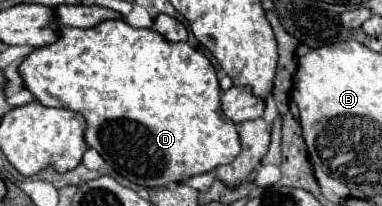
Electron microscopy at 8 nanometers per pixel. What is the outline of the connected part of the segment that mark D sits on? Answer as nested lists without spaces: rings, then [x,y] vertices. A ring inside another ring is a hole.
[[[105,20],[95,28],[69,28],[63,26],[61,28],[61,38],[49,46],[37,48],[29,54],[29,58],[23,60],[23,64],[19,66],[19,72],[23,76],[25,88],[31,90],[31,94],[43,104],[43,106],[55,106],[55,108],[69,108],[73,112],[83,114],[85,122],[87,122],[87,130],[85,130],[85,140],[91,148],[95,148],[103,160],[123,178],[127,178],[133,184],[139,186],[149,186],[149,188],[165,188],[173,182],[183,182],[191,176],[203,174],[203,172],[211,172],[221,164],[229,164],[233,162],[239,152],[239,132],[237,132],[237,124],[231,122],[223,112],[221,112],[221,88],[219,88],[219,80],[215,74],[215,68],[211,66],[209,58],[205,54],[201,54],[199,50],[191,48],[187,42],[167,42],[161,34],[153,32],[153,30],[141,30],[141,28],[133,28],[129,26],[125,20]]]

